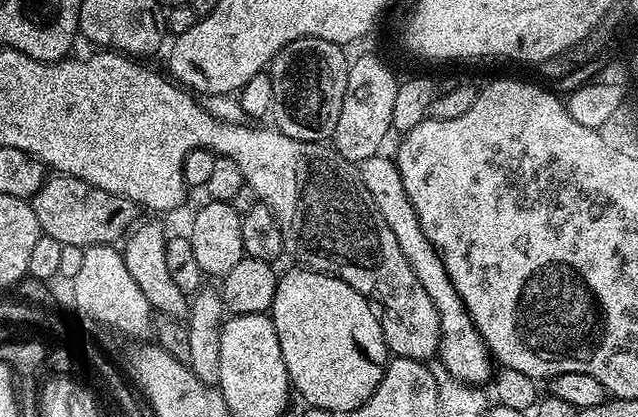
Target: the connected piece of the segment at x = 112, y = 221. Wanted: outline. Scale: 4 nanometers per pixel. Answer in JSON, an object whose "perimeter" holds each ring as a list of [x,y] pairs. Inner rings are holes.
{"perimeter":[[[49,176],[30,200],[34,215],[38,215],[41,234],[58,239],[58,243],[65,247],[73,245],[76,251],[89,249],[91,245],[116,245],[123,242],[138,221],[135,201],[110,195],[110,191],[102,191],[77,177]]]}

